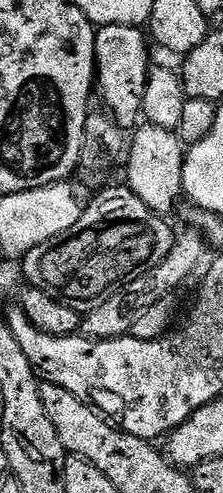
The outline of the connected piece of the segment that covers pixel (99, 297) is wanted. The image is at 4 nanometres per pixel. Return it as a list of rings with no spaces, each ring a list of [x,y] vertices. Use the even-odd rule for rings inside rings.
[[[127,185],[107,187],[103,188],[105,191],[101,193],[100,199],[81,210],[80,220],[74,229],[66,229],[66,233],[38,245],[22,260],[24,275],[28,278],[25,280],[30,281],[31,286],[42,289],[42,293],[50,293],[50,297],[81,313],[98,309],[98,305],[110,301],[116,292],[124,290],[129,283],[138,281],[142,273],[150,273],[150,269],[162,265],[162,261],[166,261],[172,251],[174,242],[174,231],[164,224],[167,222],[146,205],[142,205],[140,198]]]

